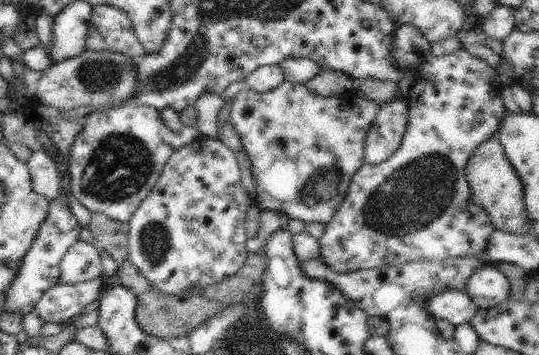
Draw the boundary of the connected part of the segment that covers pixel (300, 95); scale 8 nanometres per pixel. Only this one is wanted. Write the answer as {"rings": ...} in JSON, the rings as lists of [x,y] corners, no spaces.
{"rings":[[[288,81],[281,82],[278,88],[274,88],[274,90],[270,90],[270,92],[259,93],[245,87],[241,89],[234,99],[228,121],[235,126],[244,150],[248,153],[248,158],[251,160],[252,176],[254,176],[254,184],[256,184],[257,188],[256,204],[263,211],[273,210],[274,212],[282,212],[282,214],[286,214],[288,218],[302,220],[305,224],[311,224],[312,222],[328,224],[334,214],[336,214],[340,204],[342,204],[350,183],[352,182],[352,177],[360,170],[360,167],[364,165],[364,157],[366,156],[364,152],[365,140],[380,107],[381,105],[378,104],[378,102],[372,102],[372,100],[366,100],[366,98],[359,98],[353,93],[347,93],[337,97],[323,97],[314,94],[314,92],[310,92],[304,85],[292,84]]]}

